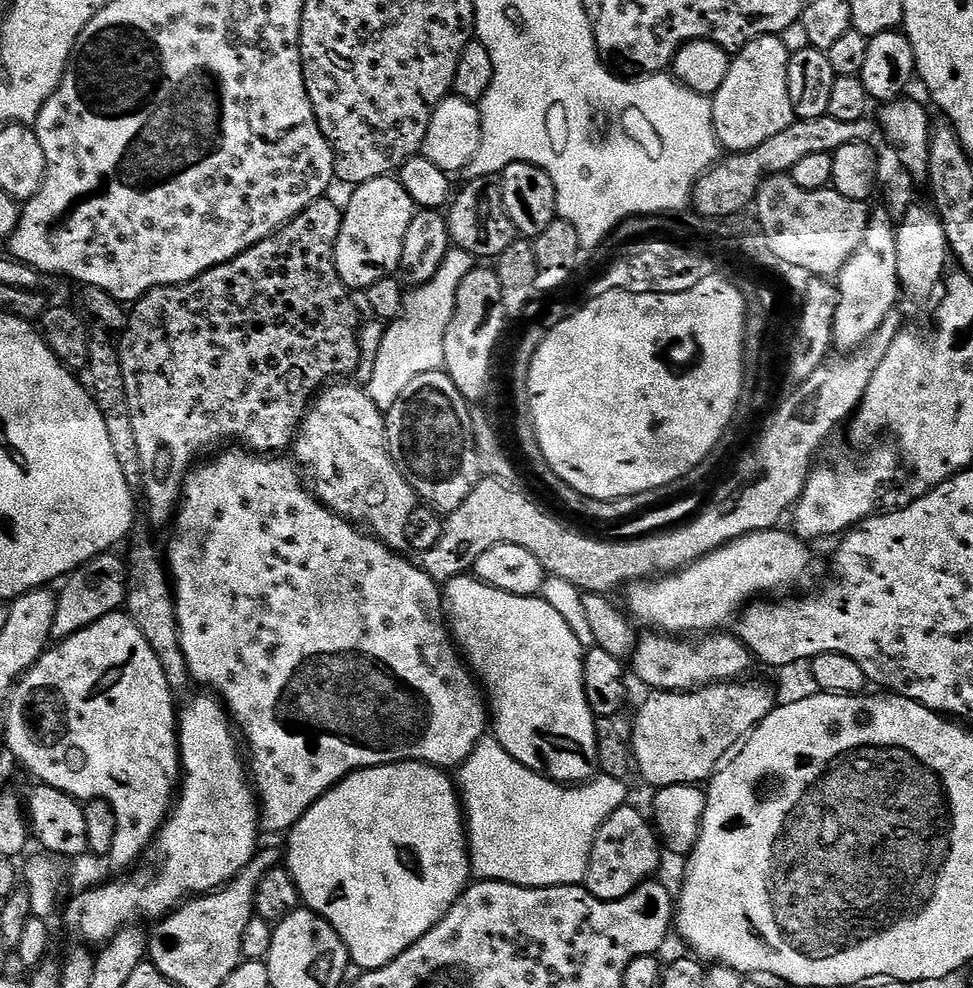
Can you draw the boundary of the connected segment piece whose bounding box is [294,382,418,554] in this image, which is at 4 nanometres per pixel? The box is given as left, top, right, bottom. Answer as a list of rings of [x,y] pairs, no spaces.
[[[352,382],[329,383],[311,401],[308,411],[304,414],[304,420],[300,423],[300,431],[296,433],[295,463],[302,469],[316,499],[321,500],[331,512],[337,512],[344,520],[351,520],[393,552],[400,554],[408,544],[408,527],[412,524],[418,497],[410,482],[406,482],[406,478],[398,470],[388,449],[385,413],[368,397],[367,391],[361,385],[359,388],[356,384],[348,383]]]

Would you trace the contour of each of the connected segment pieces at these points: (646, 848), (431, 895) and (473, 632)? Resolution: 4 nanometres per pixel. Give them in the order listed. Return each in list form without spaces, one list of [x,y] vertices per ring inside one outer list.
[[[633,806],[614,810],[598,830],[588,859],[586,887],[599,900],[621,900],[638,886],[649,883],[660,868],[662,843],[653,821]]]
[[[403,760],[401,764],[383,764],[377,768],[362,768],[359,772],[352,772],[344,777],[326,795],[318,798],[318,802],[314,802],[314,806],[310,806],[310,810],[306,810],[306,814],[302,814],[300,821],[287,833],[286,867],[298,886],[303,907],[330,922],[338,938],[342,938],[342,942],[348,948],[349,961],[358,965],[361,970],[384,968],[407,948],[414,946],[452,909],[454,902],[470,883],[472,862],[468,858],[468,834],[462,797],[453,777],[451,780],[448,776],[451,775],[445,769],[435,768],[433,764],[425,764],[418,760]]]
[[[465,574],[443,585],[450,635],[478,677],[490,709],[490,732],[522,766],[558,784],[579,786],[598,772],[598,717],[586,702],[585,649],[543,596],[519,596]]]

